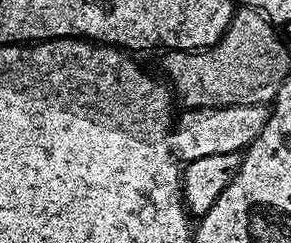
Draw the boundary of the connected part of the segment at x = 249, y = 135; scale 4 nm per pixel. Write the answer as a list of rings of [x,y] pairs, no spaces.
[[[265,104],[216,108],[184,108],[172,125],[172,151],[176,159],[189,162],[207,155],[228,154],[243,151],[262,132],[268,121],[269,107]]]

